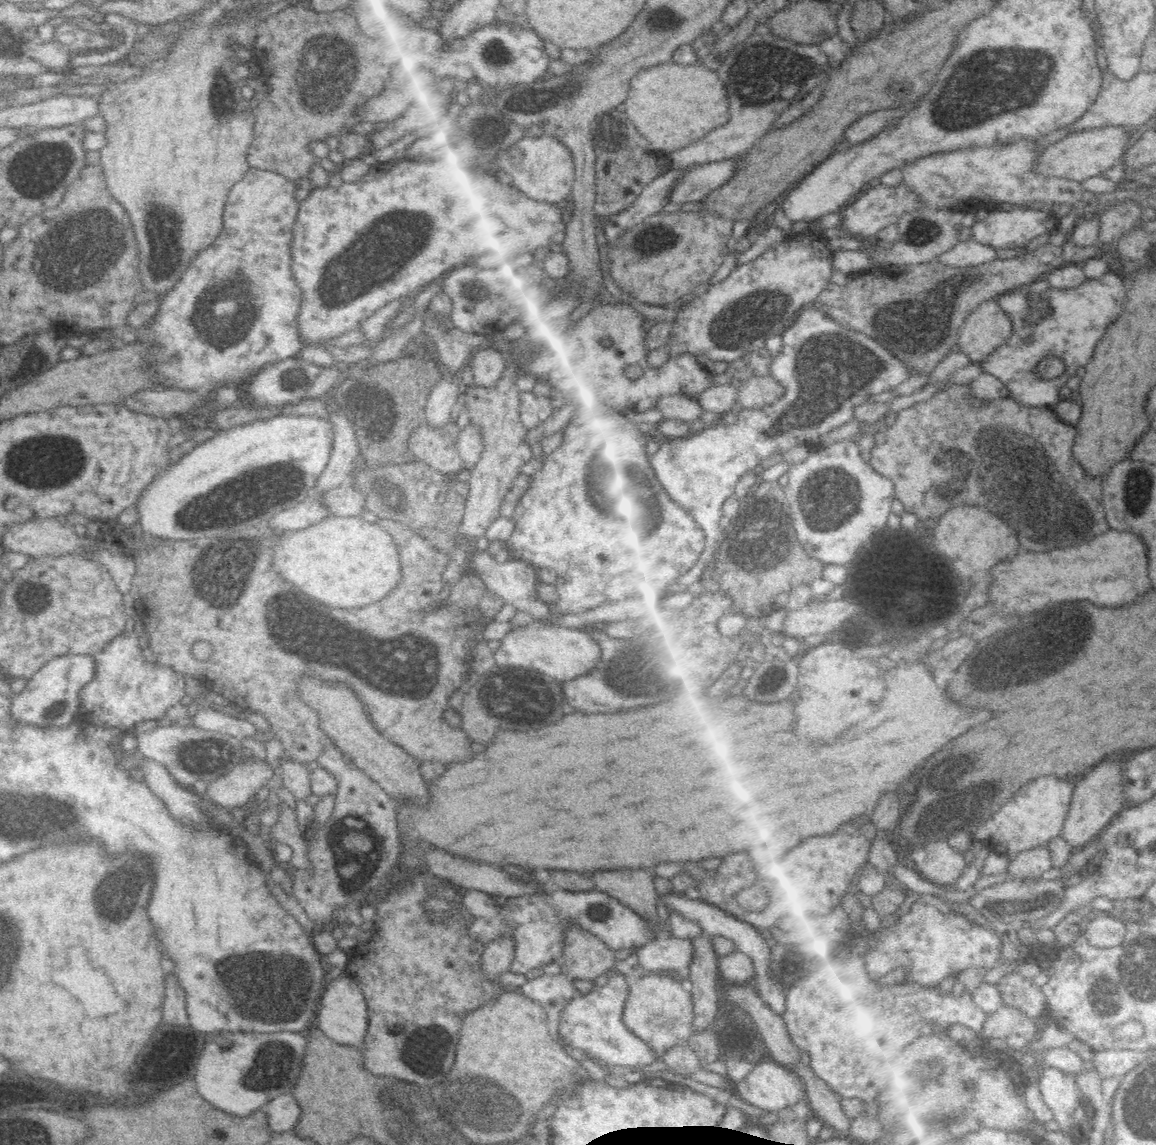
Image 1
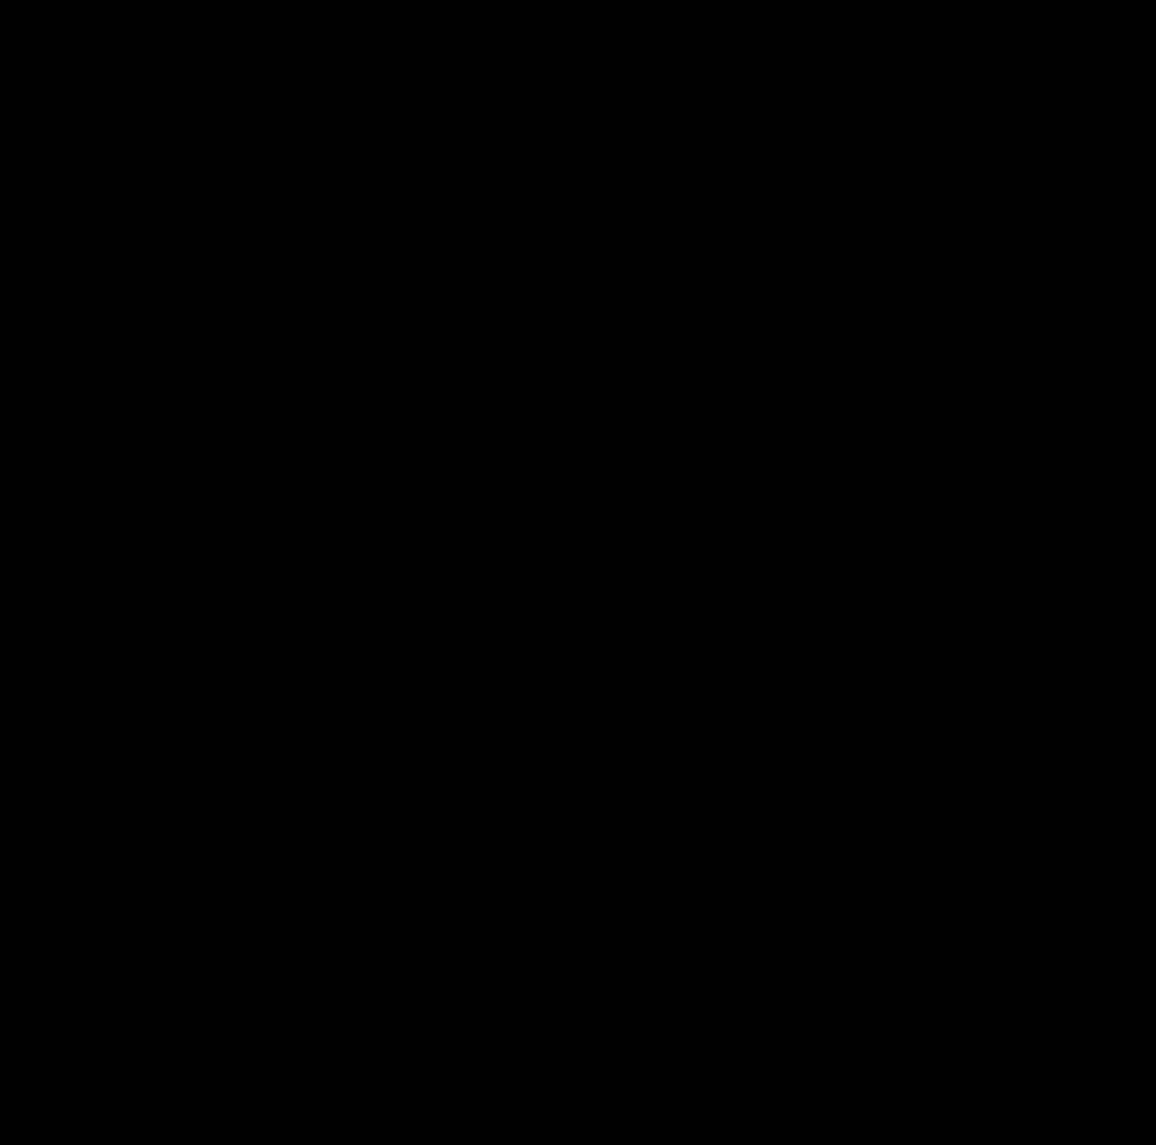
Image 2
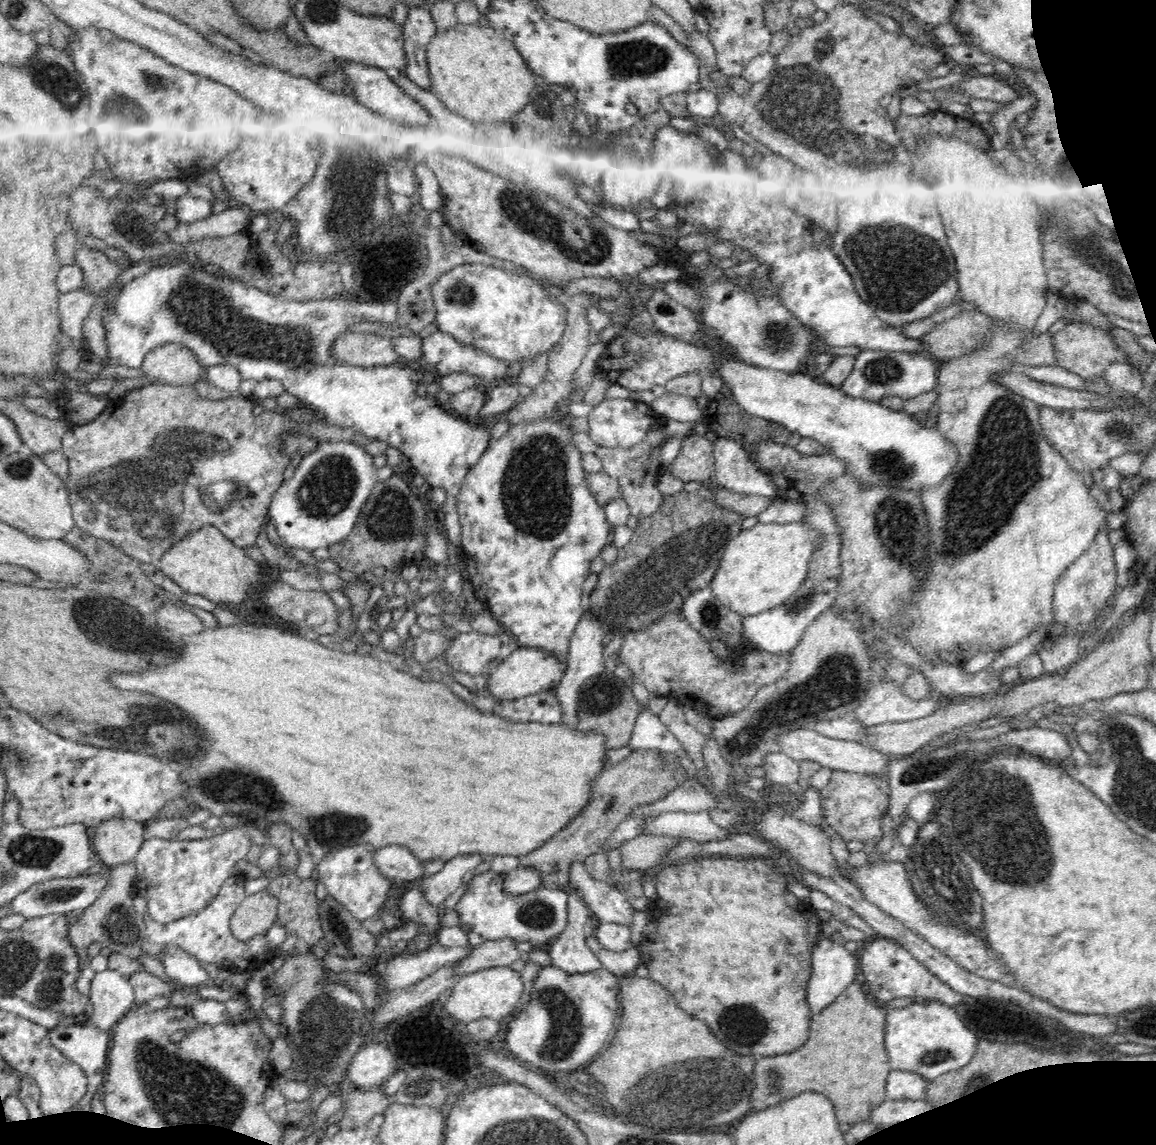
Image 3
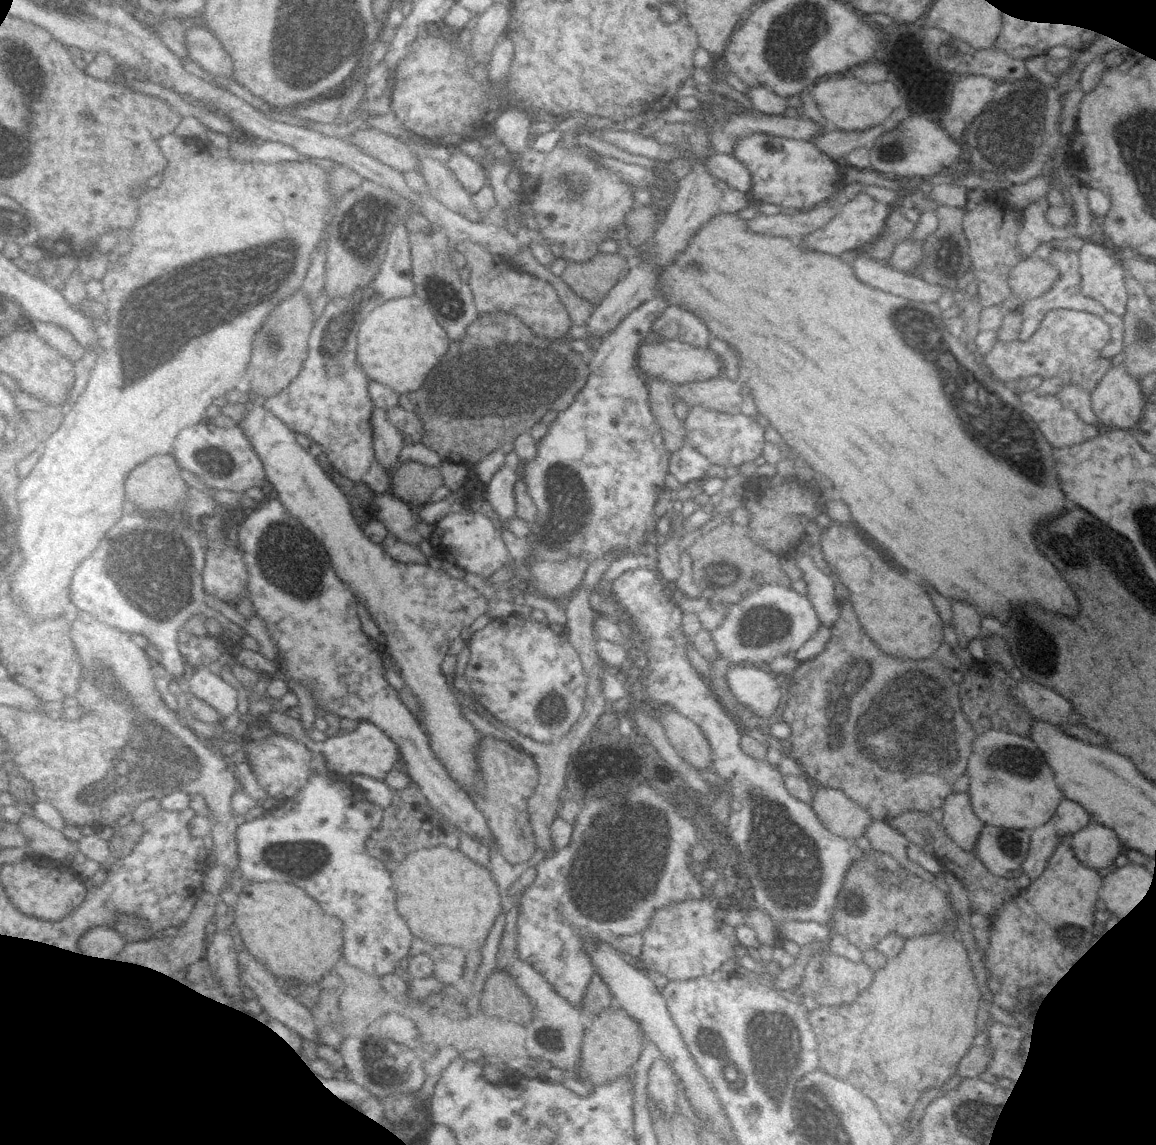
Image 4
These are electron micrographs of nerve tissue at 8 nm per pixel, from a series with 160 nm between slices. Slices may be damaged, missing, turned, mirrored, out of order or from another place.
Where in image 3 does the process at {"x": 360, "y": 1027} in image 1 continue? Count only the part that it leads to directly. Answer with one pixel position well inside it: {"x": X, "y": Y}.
{"x": 835, "y": 967}

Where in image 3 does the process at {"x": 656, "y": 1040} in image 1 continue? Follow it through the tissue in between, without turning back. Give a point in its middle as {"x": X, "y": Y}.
{"x": 492, "y": 993}

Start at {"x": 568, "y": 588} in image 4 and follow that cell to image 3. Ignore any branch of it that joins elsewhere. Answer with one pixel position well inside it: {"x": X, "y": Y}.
{"x": 563, "y": 364}

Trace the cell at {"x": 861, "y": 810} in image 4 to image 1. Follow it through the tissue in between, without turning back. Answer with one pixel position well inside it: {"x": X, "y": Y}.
{"x": 984, "y": 328}

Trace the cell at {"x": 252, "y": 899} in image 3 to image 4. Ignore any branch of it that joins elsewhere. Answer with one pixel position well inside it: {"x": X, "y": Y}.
{"x": 1031, "y": 277}

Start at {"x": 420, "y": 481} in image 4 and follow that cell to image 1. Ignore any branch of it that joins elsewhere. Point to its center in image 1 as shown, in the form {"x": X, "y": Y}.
{"x": 432, "y": 446}

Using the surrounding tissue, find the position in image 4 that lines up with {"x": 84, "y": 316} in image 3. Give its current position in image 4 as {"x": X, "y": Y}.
{"x": 881, "y": 906}

